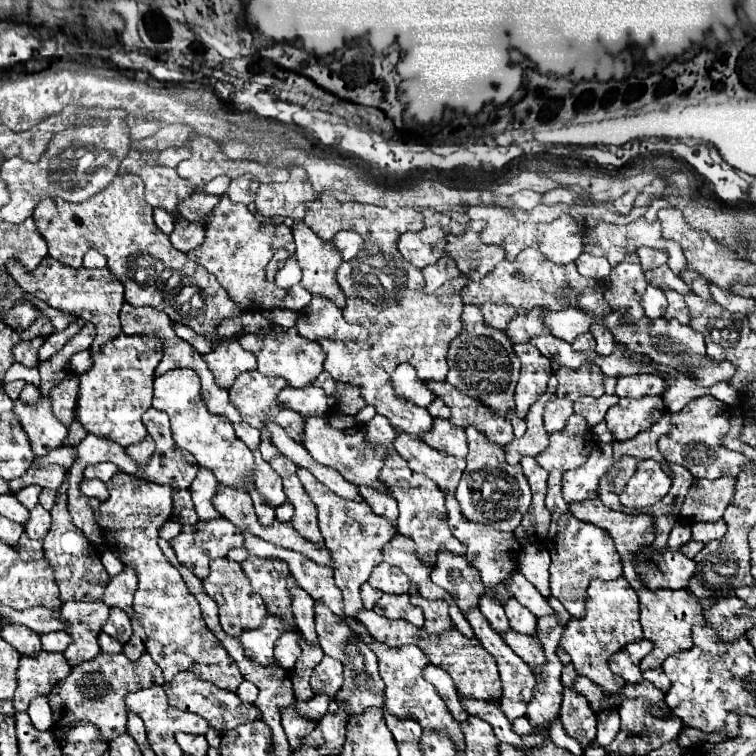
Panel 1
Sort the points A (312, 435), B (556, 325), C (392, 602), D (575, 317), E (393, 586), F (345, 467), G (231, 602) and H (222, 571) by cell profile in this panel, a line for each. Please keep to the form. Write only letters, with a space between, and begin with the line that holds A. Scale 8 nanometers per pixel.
A F
B D
C
E
G H

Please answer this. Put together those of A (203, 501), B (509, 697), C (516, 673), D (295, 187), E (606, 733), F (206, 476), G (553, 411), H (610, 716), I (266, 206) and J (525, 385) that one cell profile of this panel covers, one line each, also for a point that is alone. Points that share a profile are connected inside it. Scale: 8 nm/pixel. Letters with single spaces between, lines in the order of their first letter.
A F
B C
D I
E H
G
J

